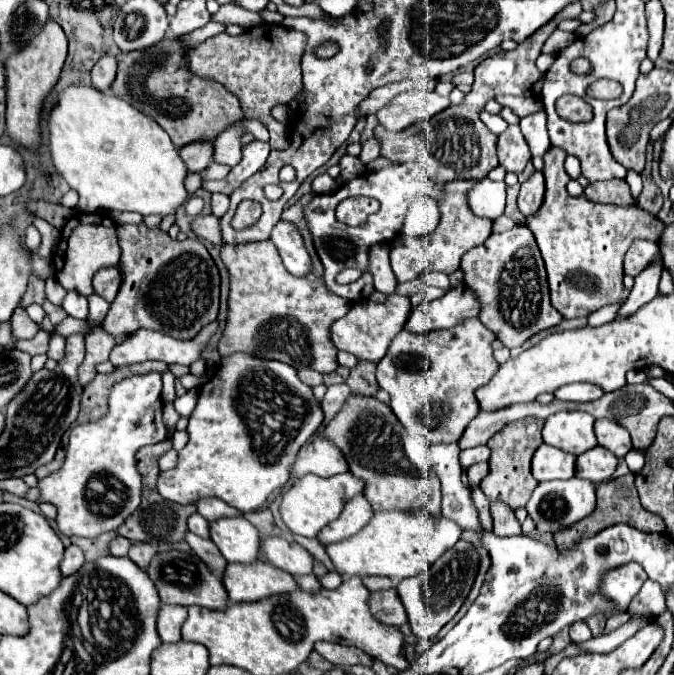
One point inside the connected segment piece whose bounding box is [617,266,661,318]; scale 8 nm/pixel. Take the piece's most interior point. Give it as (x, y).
(645, 288)

